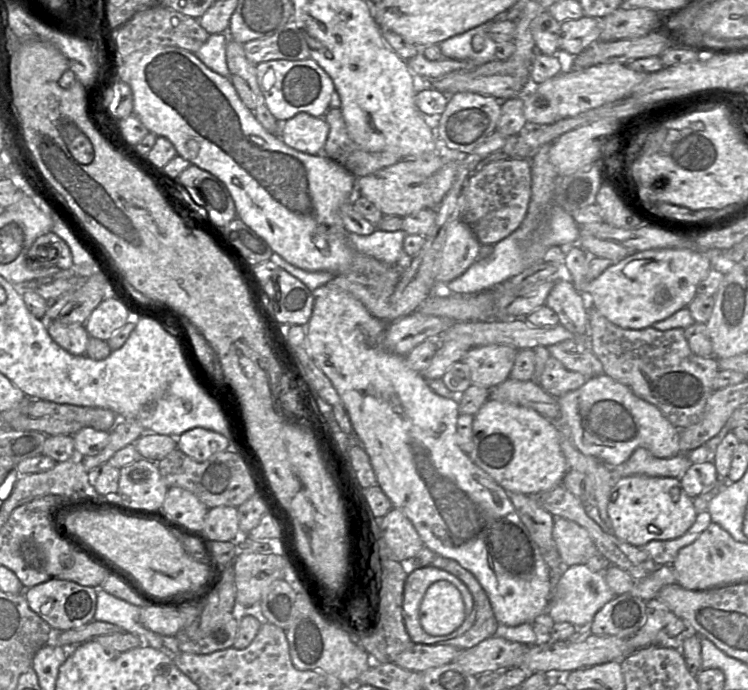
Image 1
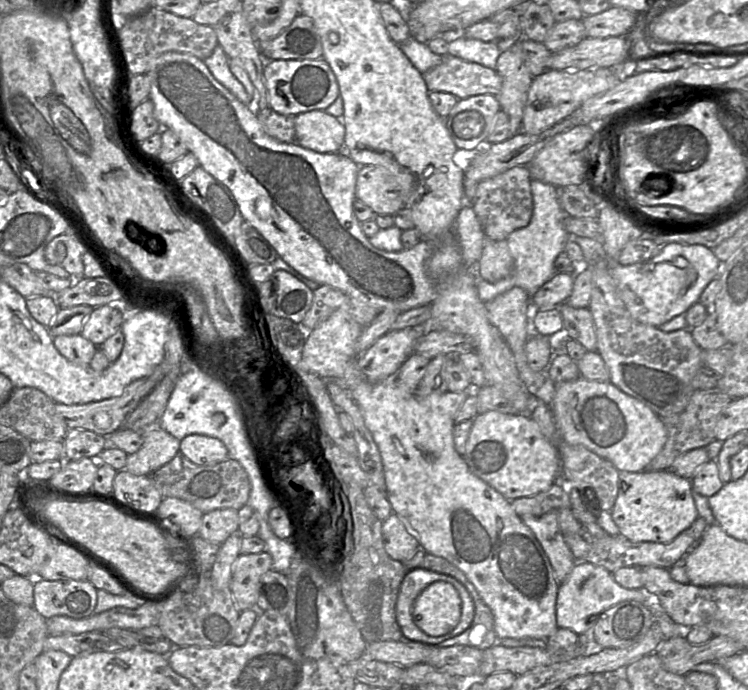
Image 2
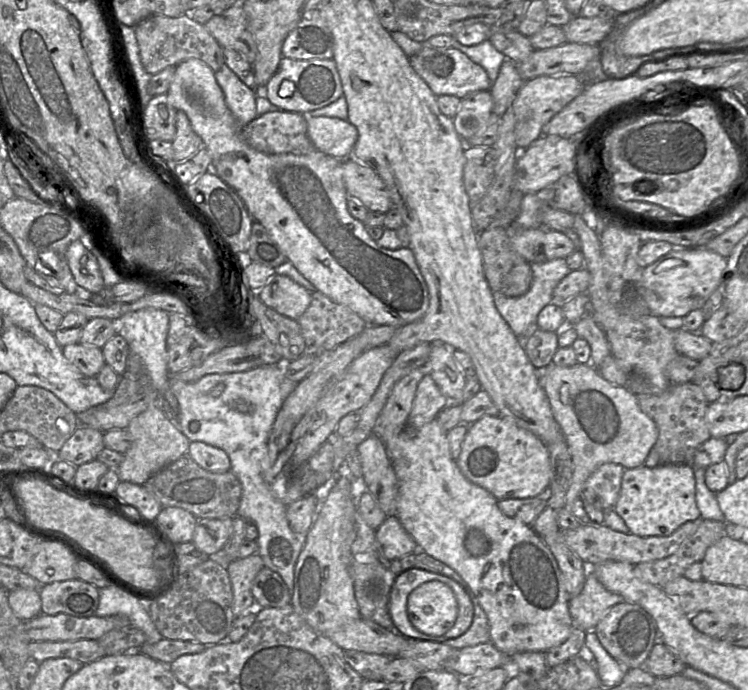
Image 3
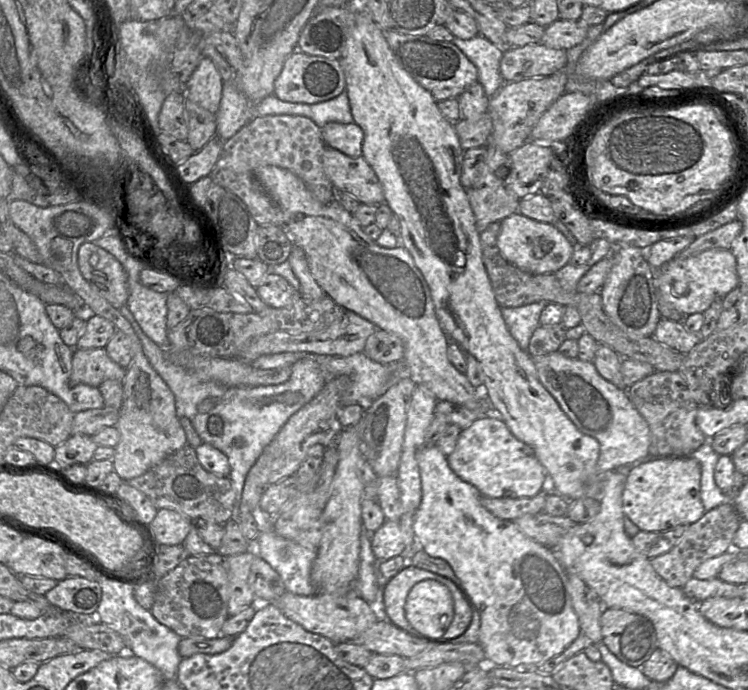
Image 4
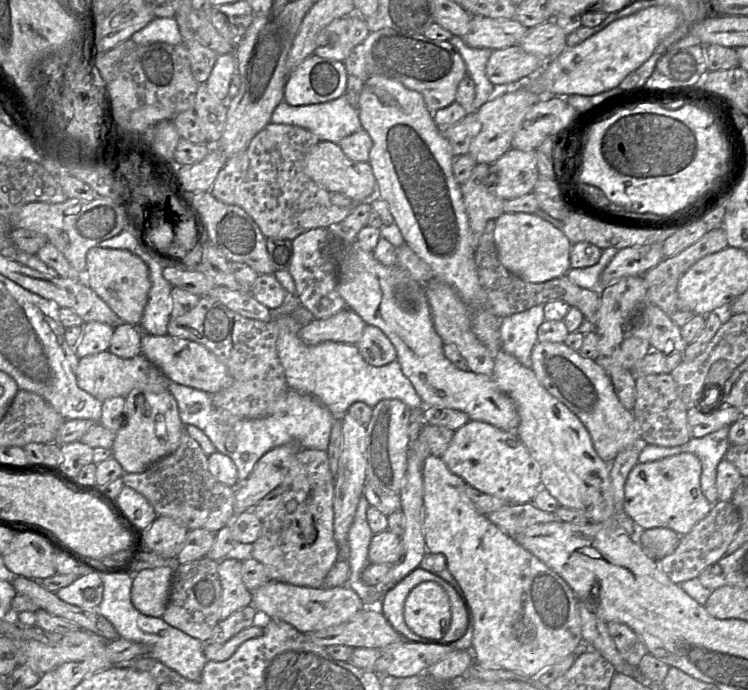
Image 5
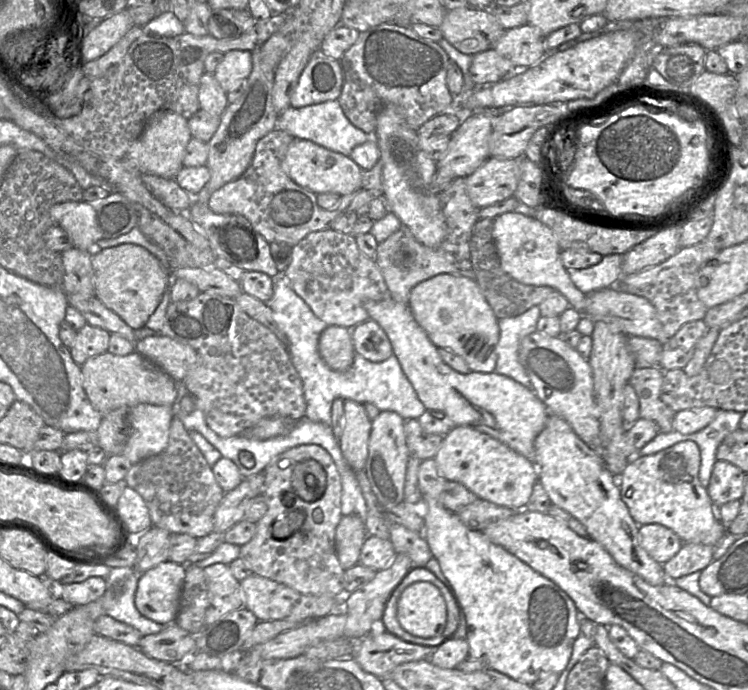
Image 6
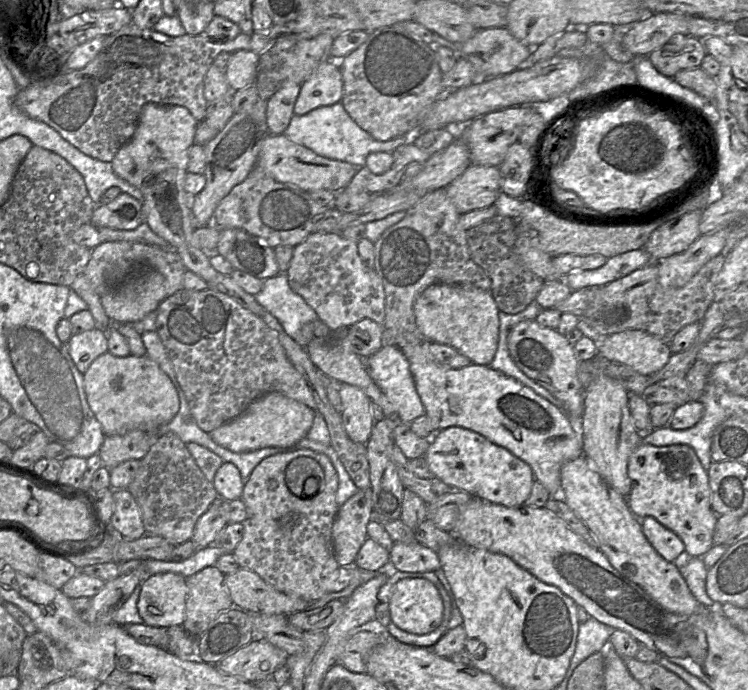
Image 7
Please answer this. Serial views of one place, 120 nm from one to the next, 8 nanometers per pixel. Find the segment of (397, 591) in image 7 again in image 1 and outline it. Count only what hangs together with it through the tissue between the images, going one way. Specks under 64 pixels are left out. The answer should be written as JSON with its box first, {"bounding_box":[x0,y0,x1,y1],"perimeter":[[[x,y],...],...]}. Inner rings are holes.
{"bounding_box":[420,581,465,636],"perimeter":[[[449,581],[434,582],[420,605],[420,623],[432,636],[444,636],[455,631],[465,619],[465,607],[458,589]]]}

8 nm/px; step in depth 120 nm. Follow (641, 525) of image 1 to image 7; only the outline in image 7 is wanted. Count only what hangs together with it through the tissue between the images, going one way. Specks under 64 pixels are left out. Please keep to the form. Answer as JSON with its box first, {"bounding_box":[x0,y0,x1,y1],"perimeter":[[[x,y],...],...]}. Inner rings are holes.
{"bounding_box":[626,443,718,558],"perimeter":[[[640,443],[630,455],[627,473],[632,481],[632,489],[626,501],[636,517],[654,517],[679,536],[685,551],[692,557],[702,558],[713,547],[718,515],[711,508],[708,471],[703,468],[690,446],[653,446]]]}

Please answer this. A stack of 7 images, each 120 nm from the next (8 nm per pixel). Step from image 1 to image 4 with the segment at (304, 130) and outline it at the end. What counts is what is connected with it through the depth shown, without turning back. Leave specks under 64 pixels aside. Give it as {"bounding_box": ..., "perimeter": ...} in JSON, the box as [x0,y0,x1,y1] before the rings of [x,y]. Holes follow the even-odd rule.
{"bounding_box":[321,122,364,158],"perimeter":[[[330,122],[321,128],[321,134],[327,147],[353,158],[362,155],[364,132],[356,123]]]}

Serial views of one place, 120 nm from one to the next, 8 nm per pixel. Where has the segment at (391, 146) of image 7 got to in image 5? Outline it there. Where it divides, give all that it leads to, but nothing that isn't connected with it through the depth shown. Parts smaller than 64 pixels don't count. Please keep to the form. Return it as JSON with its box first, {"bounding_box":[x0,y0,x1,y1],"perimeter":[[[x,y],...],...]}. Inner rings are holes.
{"bounding_box":[271,94,362,144],"perimeter":[[[346,94],[329,102],[301,106],[292,106],[282,101],[273,111],[271,123],[300,126],[311,131],[320,141],[330,141],[335,144],[362,129],[358,110],[350,104]]]}

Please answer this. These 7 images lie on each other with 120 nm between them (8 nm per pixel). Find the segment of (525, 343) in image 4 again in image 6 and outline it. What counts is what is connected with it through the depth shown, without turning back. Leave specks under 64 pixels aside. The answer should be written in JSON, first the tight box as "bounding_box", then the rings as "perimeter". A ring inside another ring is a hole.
{"bounding_box":[495,305,540,387],"perimeter":[[[535,305],[518,316],[498,320],[500,336],[495,372],[510,377],[526,387],[531,387],[531,381],[519,361],[519,348],[522,339],[536,331],[540,317],[540,307]]]}

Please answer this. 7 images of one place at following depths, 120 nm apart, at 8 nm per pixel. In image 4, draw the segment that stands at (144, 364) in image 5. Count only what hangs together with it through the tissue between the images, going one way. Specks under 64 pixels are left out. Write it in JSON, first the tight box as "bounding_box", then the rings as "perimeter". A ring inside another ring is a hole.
{"bounding_box":[70,348,126,387],"perimeter":[[[104,348],[74,349],[70,387],[86,384],[98,387],[106,380],[122,381],[126,369],[115,363]]]}

